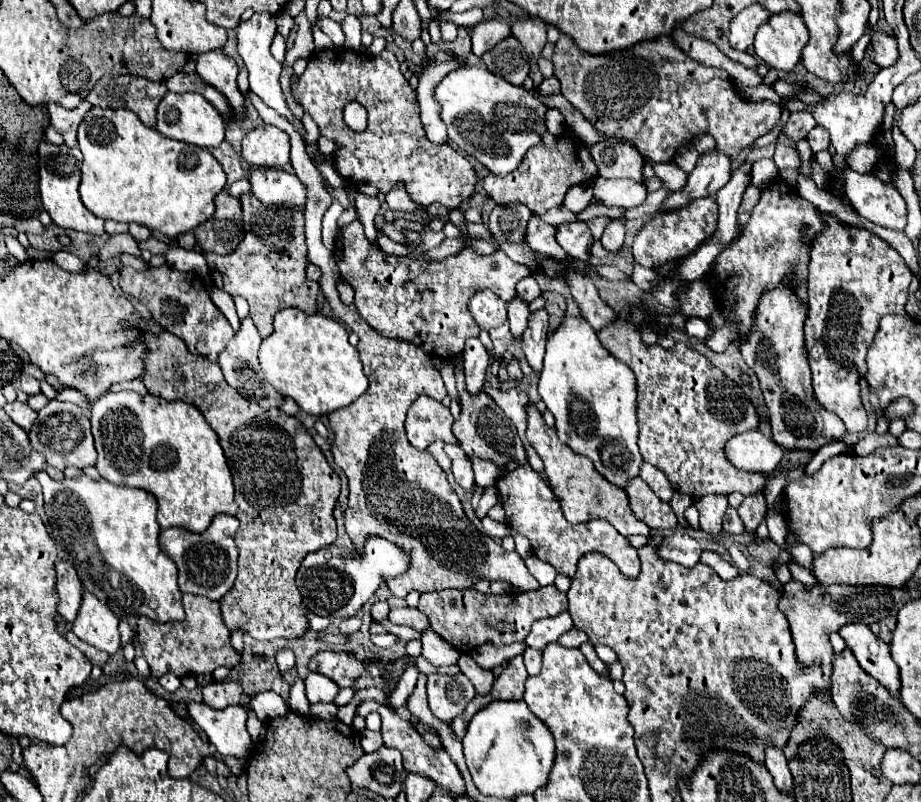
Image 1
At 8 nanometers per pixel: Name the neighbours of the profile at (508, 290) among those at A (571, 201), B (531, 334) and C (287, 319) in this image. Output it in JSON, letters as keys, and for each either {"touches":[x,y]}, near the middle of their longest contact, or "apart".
{"A":"apart","B":"apart","C":"apart"}

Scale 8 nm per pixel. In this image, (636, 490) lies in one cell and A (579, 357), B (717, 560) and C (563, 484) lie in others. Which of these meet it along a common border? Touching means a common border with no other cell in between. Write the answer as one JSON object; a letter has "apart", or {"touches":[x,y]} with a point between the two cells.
{"A":{"touches":[628,480]},"B":"apart","C":{"touches":[633,511]}}

